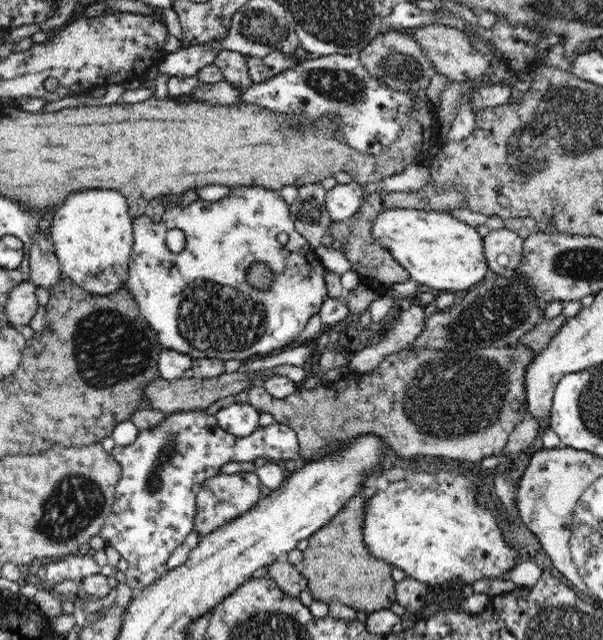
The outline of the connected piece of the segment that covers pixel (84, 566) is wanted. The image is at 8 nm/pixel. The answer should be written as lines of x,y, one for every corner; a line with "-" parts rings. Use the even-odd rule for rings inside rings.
84,551
75,555
56,560
46,561
47,571
44,580
47,587
61,583
64,579
74,579
80,583
83,577
99,574
99,565
85,555

